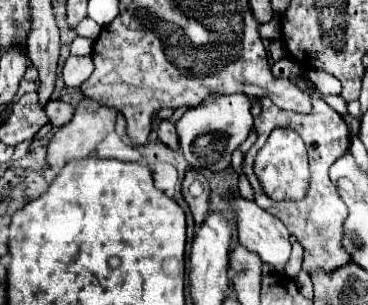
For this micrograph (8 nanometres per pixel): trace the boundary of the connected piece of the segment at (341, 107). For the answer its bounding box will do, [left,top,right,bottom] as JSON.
[318,91,347,115]

